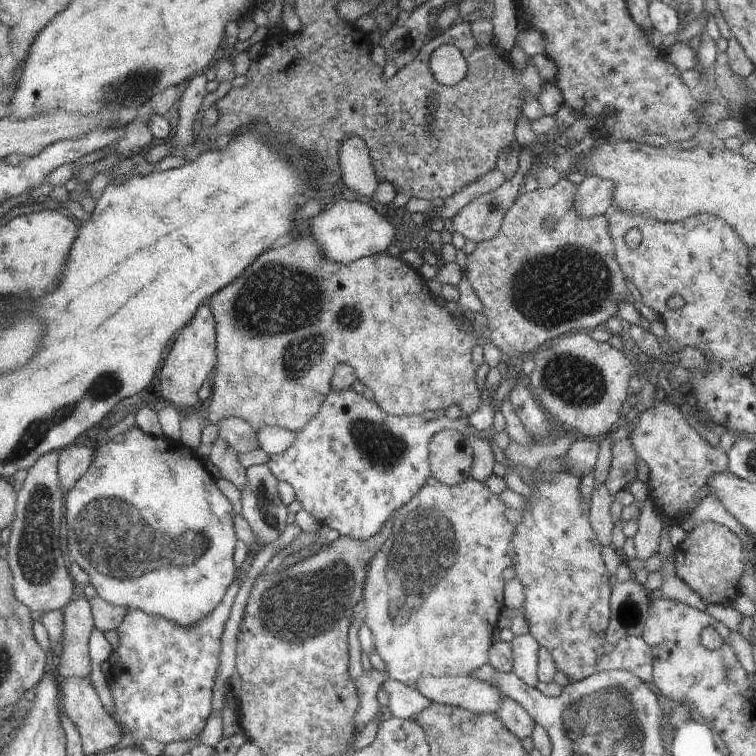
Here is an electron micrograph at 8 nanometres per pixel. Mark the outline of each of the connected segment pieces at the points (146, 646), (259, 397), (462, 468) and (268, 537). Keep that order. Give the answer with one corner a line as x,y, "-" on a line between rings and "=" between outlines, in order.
242,572
233,580
230,588
223,596
222,602
198,625
193,627
178,626
175,622
168,622
165,618
146,614
144,611
127,609
122,624
117,628
120,638
116,651
117,662
112,665
108,677
114,699
116,713
114,720
126,726
132,734
137,746
146,738
156,740
167,745
184,741
195,743
199,739
208,716
212,714
212,697
214,678
219,663
220,638
226,620
230,616
230,609
242,581
=
310,235
300,240
291,240
288,246
280,250
268,250
260,254
234,282
225,286
222,290
213,294
207,304
213,312
215,320
216,337
216,374
212,381
209,414
207,420
218,424
228,417
245,420
258,434
263,427
280,427
289,431
299,431
308,424
320,412
325,396
332,390
331,376
338,363
348,363
356,373
362,384
368,386
374,392
375,403
389,415
397,417
408,415
422,415
430,410
446,410
452,404
458,404
461,412
468,417
480,406
482,390
475,380
476,369
472,364
472,349
475,346
475,334
460,330
454,321
454,317
446,308
438,306
430,292
428,285
422,278
419,270
408,266
398,257
393,258
386,253
373,254
362,257
350,264
338,264
329,261
323,256
316,239
=
442,429
429,442
432,481
454,486
471,476
473,448
470,437
456,429
=
267,464
253,465
245,469
247,485
241,492
241,512
247,524
250,525
252,532
256,535
257,540
262,540
265,544
276,542
280,535
289,525
286,522
288,518
288,507
281,501
280,495
276,490
277,478
270,472

